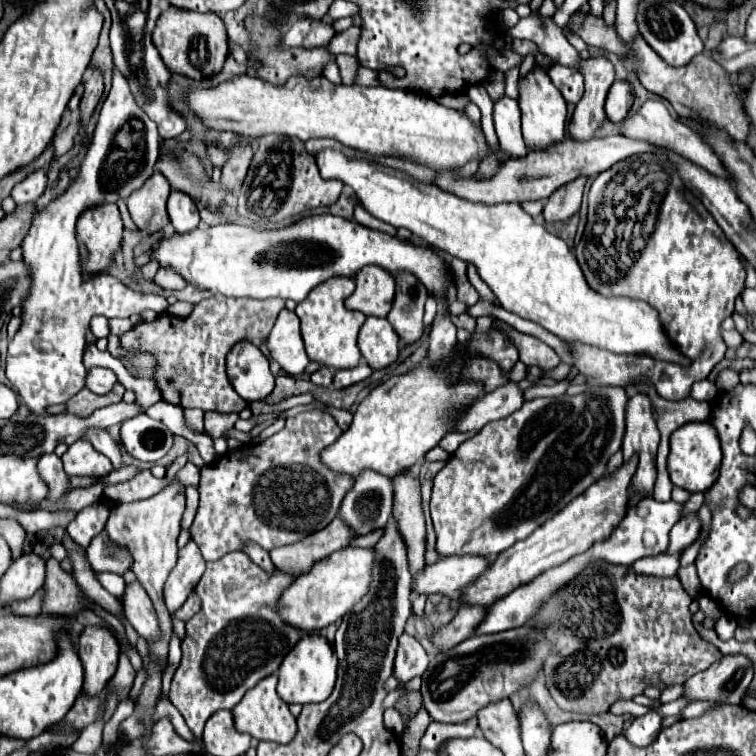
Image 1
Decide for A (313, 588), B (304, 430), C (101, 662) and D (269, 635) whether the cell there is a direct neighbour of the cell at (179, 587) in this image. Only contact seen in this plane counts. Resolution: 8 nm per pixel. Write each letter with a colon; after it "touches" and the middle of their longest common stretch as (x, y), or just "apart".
A: apart
B: touches (199, 549)
C: apart
D: touches (201, 577)

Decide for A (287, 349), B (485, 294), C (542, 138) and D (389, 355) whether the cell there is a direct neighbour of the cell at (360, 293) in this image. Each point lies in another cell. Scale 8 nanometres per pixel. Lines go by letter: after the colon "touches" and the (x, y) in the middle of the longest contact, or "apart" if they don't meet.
A: apart
B: apart
C: apart
D: touches (377, 316)

